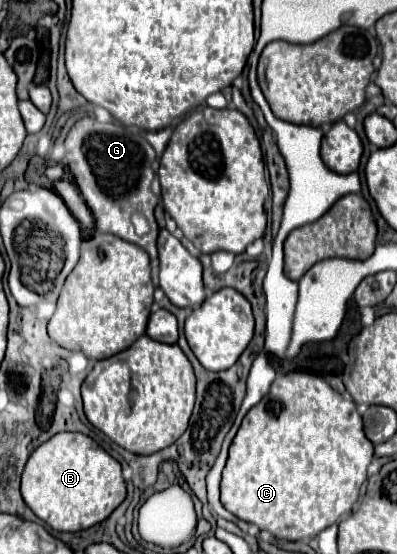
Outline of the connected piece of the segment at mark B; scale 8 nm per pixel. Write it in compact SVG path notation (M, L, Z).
M56 433L30 455L22 473L22 497L26 505L54 531L82 531L104 521L126 499L126 481L120 463L94 439L84 433Z

